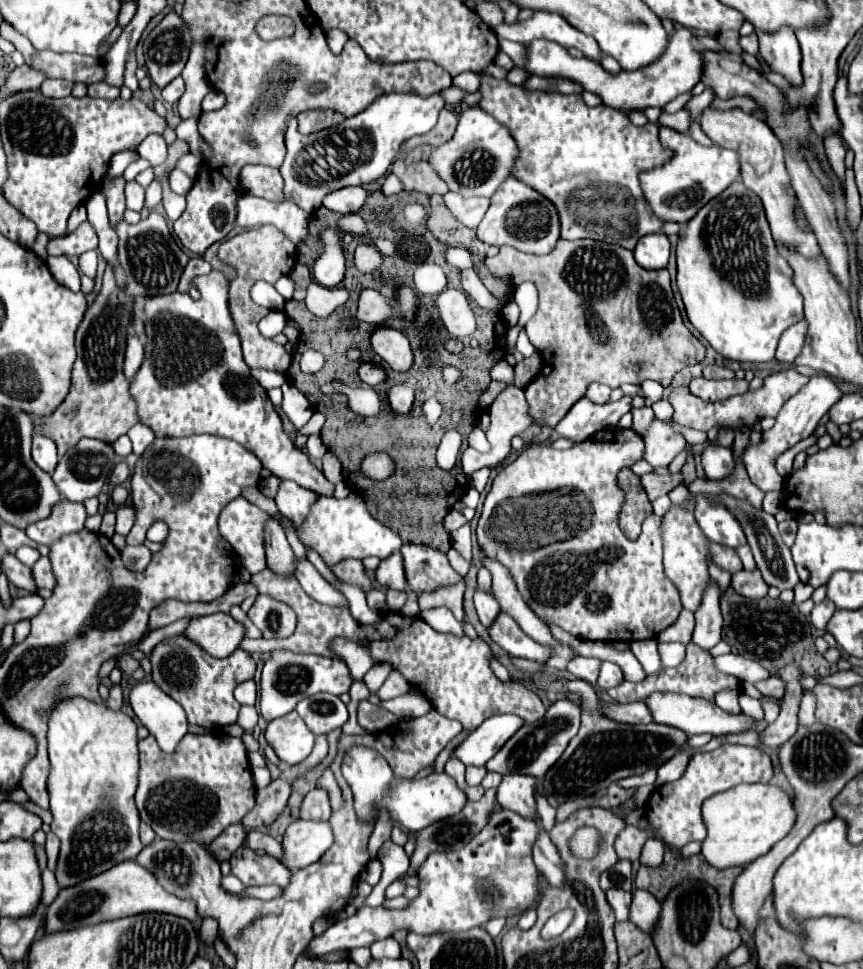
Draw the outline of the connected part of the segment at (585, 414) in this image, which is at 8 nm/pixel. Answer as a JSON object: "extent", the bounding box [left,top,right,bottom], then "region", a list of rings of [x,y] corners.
{"extent":[556,395,632,441],"region":[[[624,395],[620,401],[598,405],[582,397],[578,403],[574,403],[574,407],[566,413],[566,417],[556,425],[556,433],[572,441],[586,441],[590,433],[594,435],[606,427],[616,427],[620,417],[632,409],[630,401],[632,397]]]}

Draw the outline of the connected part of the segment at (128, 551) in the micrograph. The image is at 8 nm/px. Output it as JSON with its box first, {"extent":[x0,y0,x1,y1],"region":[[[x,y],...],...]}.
{"extent":[122,545,152,571],"region":[[[144,545],[126,547],[122,551],[122,561],[124,561],[124,567],[128,571],[142,571],[142,569],[146,569],[146,565],[150,563],[150,557],[152,557],[152,553]]]}

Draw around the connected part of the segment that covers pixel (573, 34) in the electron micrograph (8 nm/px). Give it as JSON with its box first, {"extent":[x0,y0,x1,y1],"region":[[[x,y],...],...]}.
{"extent":[494,11,602,61],"region":[[[534,11],[530,19],[508,25],[508,29],[494,29],[494,33],[498,39],[508,39],[508,41],[530,43],[534,39],[546,39],[566,49],[576,47],[588,59],[594,59],[594,61],[600,61],[602,57],[602,51],[598,51],[598,43],[594,43],[594,39],[590,39],[588,35],[582,35],[562,15],[552,11]]]}

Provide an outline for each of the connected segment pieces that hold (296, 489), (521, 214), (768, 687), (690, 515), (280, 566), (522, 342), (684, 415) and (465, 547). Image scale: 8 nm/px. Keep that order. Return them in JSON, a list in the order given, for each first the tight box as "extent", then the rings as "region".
[{"extent":[274,481,318,529],"region":[[[282,481],[282,487],[274,501],[280,513],[286,515],[296,529],[300,529],[310,515],[310,507],[318,501],[318,495],[306,487],[300,487],[294,481]]]},{"extent":[478,177,560,253],"region":[[[510,177],[494,193],[490,207],[478,225],[478,239],[496,247],[510,245],[524,253],[550,253],[560,239],[560,217],[550,199],[518,181],[516,177]]]},{"extent":[754,675,786,697],"region":[[[772,675],[764,681],[758,681],[754,683],[754,687],[762,693],[762,695],[770,695],[770,697],[782,697],[784,695],[784,689],[786,689],[786,683],[782,679],[778,679],[778,675]]]},{"extent":[662,497,742,613],"region":[[[690,497],[684,505],[672,505],[666,515],[662,517],[662,541],[664,541],[664,573],[666,577],[674,583],[674,587],[680,593],[682,607],[696,613],[696,609],[702,603],[704,591],[710,585],[710,575],[708,575],[708,559],[712,559],[718,567],[726,569],[728,573],[738,573],[742,571],[742,561],[736,555],[734,549],[726,545],[712,543],[702,529],[698,527],[698,521],[694,517],[694,499]]]},{"extent":[264,517,294,575],"region":[[[274,517],[266,519],[264,547],[266,547],[266,561],[268,561],[268,567],[272,571],[288,573],[288,575],[294,573],[294,569],[292,569],[292,559],[294,559],[292,547],[286,541],[284,529],[280,527],[280,523]]]},{"extent":[516,329,536,357],"region":[[[524,329],[520,331],[518,343],[516,343],[516,351],[520,351],[524,357],[530,357],[530,355],[534,355],[534,353],[536,353],[536,349],[534,349],[534,345],[528,341],[528,337],[526,337],[526,331],[524,331]]]},{"extent":[668,369,806,431],"region":[[[794,369],[790,371],[778,371],[772,373],[764,379],[764,385],[758,391],[750,391],[744,395],[736,395],[730,397],[728,401],[716,401],[716,403],[708,403],[702,401],[700,397],[692,395],[686,387],[680,389],[672,389],[668,403],[674,407],[674,423],[682,425],[682,427],[690,427],[690,429],[700,429],[700,431],[710,431],[712,427],[724,427],[724,429],[742,429],[742,427],[752,427],[756,425],[760,419],[764,417],[776,417],[782,409],[782,405],[796,395],[802,387],[806,385],[806,377],[798,375]]]},{"extent":[452,523,470,559],"region":[[[468,523],[452,533],[452,545],[464,559],[470,559],[470,525]]]}]

